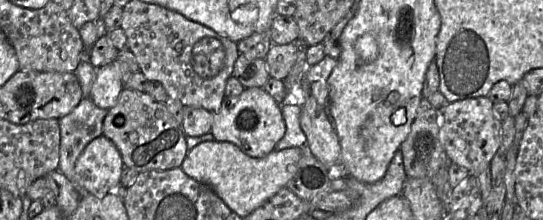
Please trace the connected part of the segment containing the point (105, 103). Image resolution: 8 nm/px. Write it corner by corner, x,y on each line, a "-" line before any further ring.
113,64
102,66
97,68
89,99
99,108
109,110
117,104
124,88
117,68

